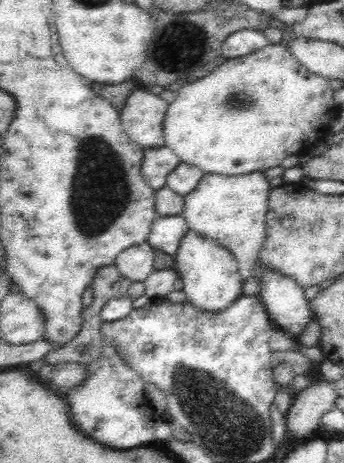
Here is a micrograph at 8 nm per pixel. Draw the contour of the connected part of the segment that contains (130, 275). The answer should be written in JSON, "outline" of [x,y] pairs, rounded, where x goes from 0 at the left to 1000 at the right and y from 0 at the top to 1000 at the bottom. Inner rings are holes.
{"outline":[[[427,525],[381,531],[358,540],[331,570],[360,600],[387,609],[419,609],[448,587],[448,538]]]}

